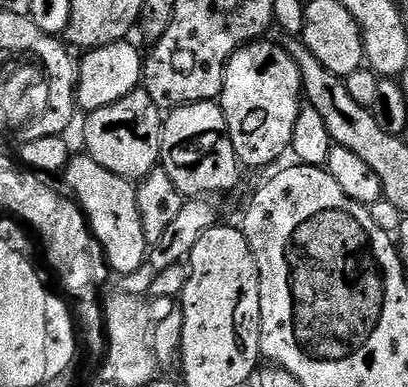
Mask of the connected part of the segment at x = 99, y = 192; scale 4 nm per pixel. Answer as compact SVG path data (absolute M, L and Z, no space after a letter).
M88 154L70 157L68 166L63 171L63 179L70 186L72 197L85 212L89 220L89 229L94 239L103 248L105 261L114 275L135 272L135 268L146 265L147 243L143 232L143 220L139 216L136 185L128 178L115 176L107 172L103 164L95 164Z

